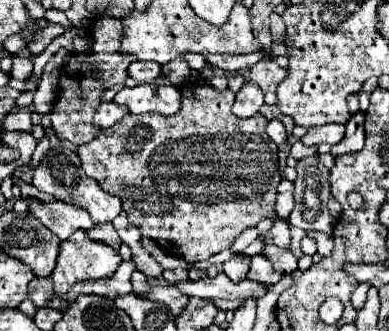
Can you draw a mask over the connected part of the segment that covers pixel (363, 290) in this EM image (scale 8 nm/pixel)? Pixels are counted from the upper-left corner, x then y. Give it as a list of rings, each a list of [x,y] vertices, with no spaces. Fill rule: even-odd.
[[[364,282],[364,284],[358,284],[358,288],[356,288],[354,294],[352,294],[352,306],[354,306],[354,308],[362,308],[362,306],[364,306],[368,288],[370,288],[370,284],[366,284],[366,282]]]

